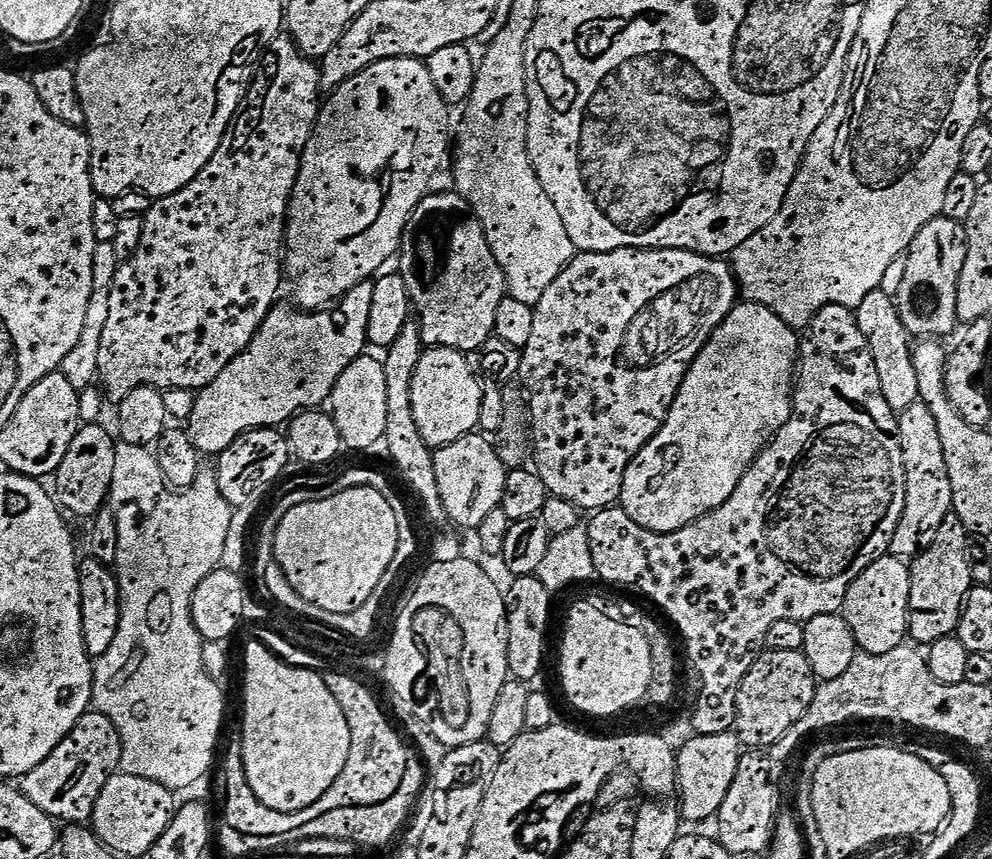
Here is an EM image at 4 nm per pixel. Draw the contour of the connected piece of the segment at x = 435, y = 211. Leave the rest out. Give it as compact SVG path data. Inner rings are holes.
M455 191L425 196L412 211L411 223L415 228L416 224L420 225L416 233L414 228L411 235L400 241L398 256L398 271L412 296L422 344L430 348L456 348L465 354L472 354L475 348L483 349L493 339L494 318L498 318L498 306L502 306L506 294L504 271L490 250L490 242L486 242L484 227L475 218L455 220L455 216L469 215L469 212L467 200ZM439 220L448 243L441 272L440 228L436 225Z

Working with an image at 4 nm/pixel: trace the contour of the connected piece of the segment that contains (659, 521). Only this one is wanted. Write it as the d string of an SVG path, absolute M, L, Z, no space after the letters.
M751 302L737 303L732 313L716 327L716 331L708 337L708 341L697 351L700 353L697 354L696 361L689 366L688 372L686 368L683 373L678 384L680 393L676 397L674 395L671 397L670 407L666 412L668 417L665 418L664 425L656 433L654 431L651 433L648 443L641 447L640 453L630 461L628 469L624 472L624 481L622 482L618 504L619 507L626 510L626 514L630 514L630 518L634 518L634 522L638 522L638 526L648 528L652 532L673 532L690 522L694 522L699 516L713 512L715 508L722 506L722 502L726 502L726 498L730 498L730 494L734 494L738 482L742 482L746 470L755 462L760 451L764 449L766 441L776 437L778 430L782 430L782 426L786 426L786 422L790 418L794 381L798 375L801 343L802 340L797 329L793 328L791 324L787 324L773 308Z

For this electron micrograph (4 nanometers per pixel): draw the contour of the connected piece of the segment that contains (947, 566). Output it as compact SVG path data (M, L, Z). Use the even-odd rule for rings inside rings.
M952 518L936 531L936 541L910 564L910 606L908 634L917 645L930 646L935 640L953 635L964 609L964 600L974 586L970 544L964 541L966 529Z

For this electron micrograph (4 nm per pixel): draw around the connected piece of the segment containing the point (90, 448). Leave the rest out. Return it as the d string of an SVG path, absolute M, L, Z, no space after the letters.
M100 422L88 423L77 430L74 442L70 442L70 450L66 450L66 458L62 458L62 466L58 466L54 473L54 496L65 513L95 518L109 503L108 491L114 478L117 441L114 436L112 440L102 425L96 424Z

